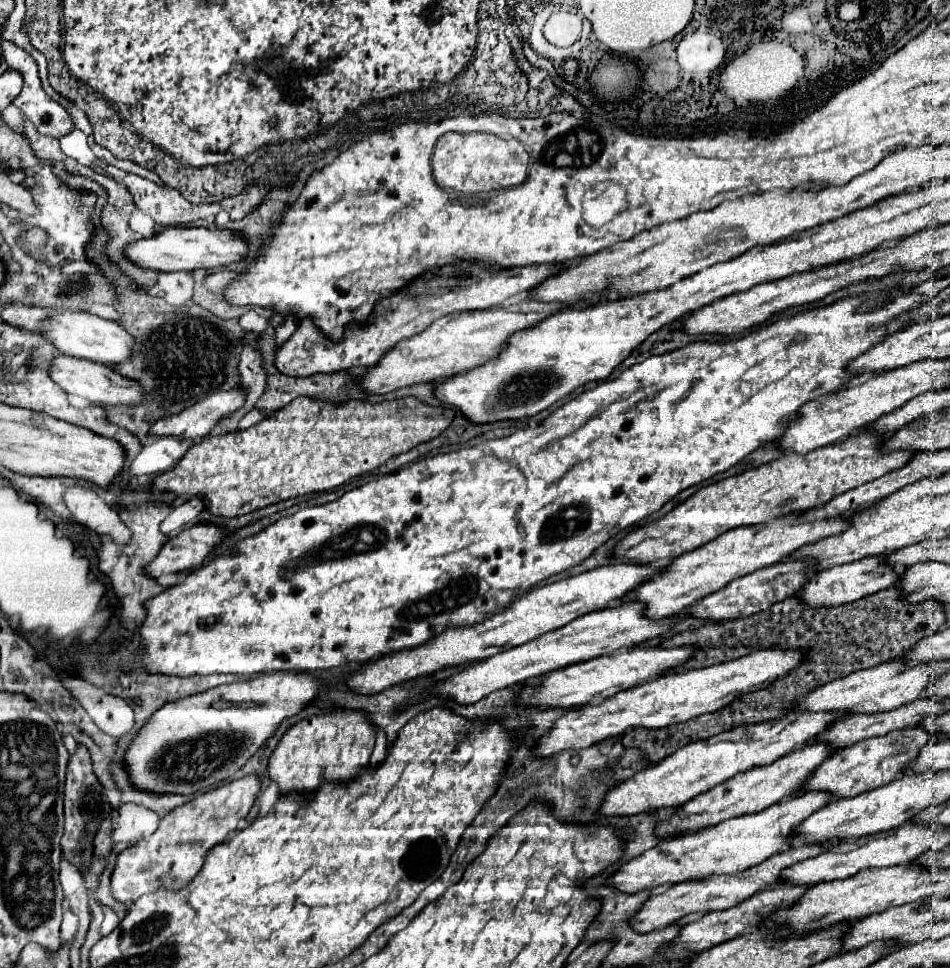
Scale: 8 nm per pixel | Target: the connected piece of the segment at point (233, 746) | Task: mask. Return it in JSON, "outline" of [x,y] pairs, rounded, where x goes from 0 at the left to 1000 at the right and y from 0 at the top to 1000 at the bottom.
{"outline":[[[295,692],[272,696],[263,702],[234,707],[189,723],[181,723],[179,727],[173,727],[166,736],[162,736],[137,767],[135,777],[128,783],[135,798],[135,806],[143,816],[160,820],[198,822],[206,818],[217,818],[223,812],[236,808],[242,800],[248,800],[291,758],[293,750],[301,742],[312,740],[318,731],[331,727],[337,721],[339,711],[341,707],[324,694]]]}

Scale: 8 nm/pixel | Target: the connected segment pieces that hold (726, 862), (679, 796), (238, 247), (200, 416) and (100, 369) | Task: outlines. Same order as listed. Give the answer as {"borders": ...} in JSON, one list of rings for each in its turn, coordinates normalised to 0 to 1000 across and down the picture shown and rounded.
{"borders":[[[[848,818],[844,822],[823,826],[802,839],[762,847],[756,853],[743,855],[739,860],[722,862],[709,868],[697,868],[678,882],[657,890],[636,913],[657,924],[669,924],[674,919],[686,919],[697,913],[741,909],[749,903],[779,903],[785,897],[811,886],[813,882],[832,876],[832,868],[827,868],[827,864],[832,864],[832,860],[836,860],[844,847],[867,835],[874,826],[876,824],[869,822],[869,818]]],[[[832,736],[815,746],[777,750],[745,764],[722,769],[709,779],[701,781],[697,787],[682,791],[680,795],[640,816],[632,831],[632,843],[667,843],[680,837],[718,833],[731,822],[773,804],[777,798],[785,798],[794,791],[806,791],[834,775],[846,773],[861,756],[867,756],[874,748],[878,748],[878,744],[880,740],[874,740],[874,736]]],[[[173,236],[158,246],[149,246],[131,254],[128,262],[147,277],[164,281],[187,281],[187,279],[208,279],[208,277],[229,277],[251,271],[259,264],[259,250],[242,238],[229,236]]],[[[246,401],[242,405],[229,405],[225,409],[219,409],[217,413],[211,413],[208,417],[202,417],[189,428],[164,434],[158,440],[156,448],[158,450],[192,450],[200,457],[206,457],[217,452],[221,442],[227,436],[242,430],[255,417],[257,417],[257,405],[253,401]]],[[[61,366],[53,374],[53,390],[72,407],[80,407],[91,411],[95,417],[145,417],[149,411],[149,401],[141,393],[133,393],[131,388],[124,388],[120,382],[116,382],[109,376],[101,376],[95,372],[84,372],[76,368]]]]}

